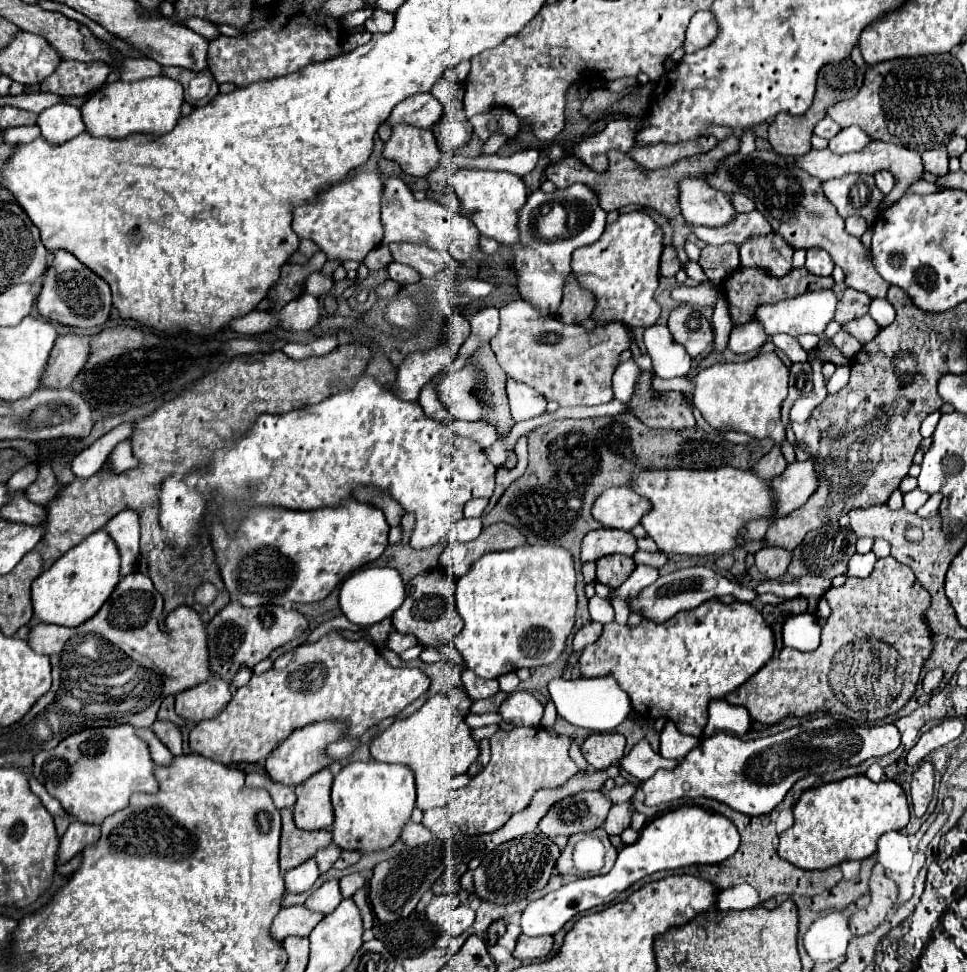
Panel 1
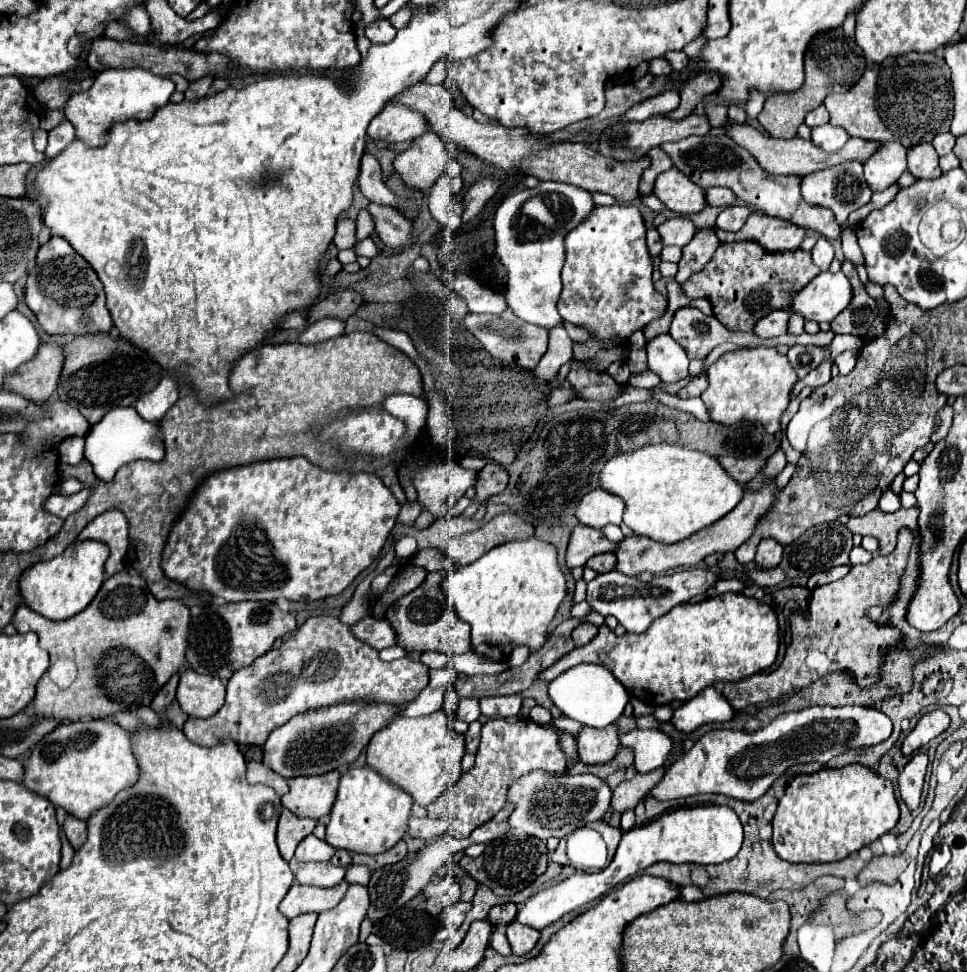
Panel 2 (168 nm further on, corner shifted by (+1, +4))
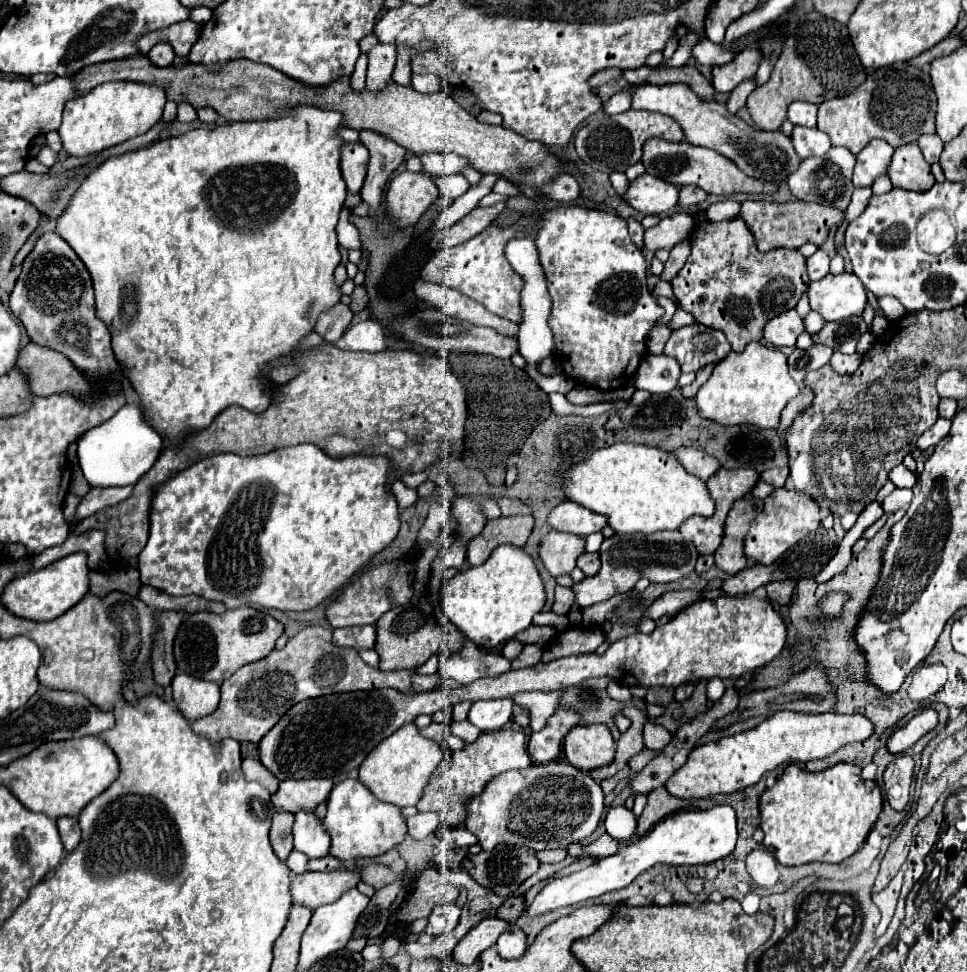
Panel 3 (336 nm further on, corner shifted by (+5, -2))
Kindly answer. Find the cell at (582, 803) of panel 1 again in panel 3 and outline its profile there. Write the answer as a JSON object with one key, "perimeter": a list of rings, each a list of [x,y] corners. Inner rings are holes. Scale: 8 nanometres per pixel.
{"perimeter":[[[550,761],[490,779],[478,795],[466,799],[464,825],[478,837],[484,851],[492,851],[500,843],[542,851],[584,841],[598,827],[602,813],[604,793],[600,785],[588,773],[564,761]]]}

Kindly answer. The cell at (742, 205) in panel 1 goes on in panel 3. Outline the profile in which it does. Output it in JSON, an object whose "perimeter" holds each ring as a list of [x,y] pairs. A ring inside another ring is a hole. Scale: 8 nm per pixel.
{"perimeter":[[[684,185],[680,187],[678,191],[678,205],[680,207],[690,207],[690,205],[698,205],[706,199],[706,191],[702,191],[700,187],[694,187],[694,185]]]}

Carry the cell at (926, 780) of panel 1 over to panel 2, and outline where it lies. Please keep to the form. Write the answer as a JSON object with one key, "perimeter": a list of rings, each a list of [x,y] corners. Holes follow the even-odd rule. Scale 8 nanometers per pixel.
{"perimeter":[[[916,753],[908,761],[908,765],[902,769],[902,775],[898,777],[900,797],[906,801],[906,805],[910,809],[918,809],[918,805],[920,805],[926,767],[928,767],[928,755],[926,753]]]}

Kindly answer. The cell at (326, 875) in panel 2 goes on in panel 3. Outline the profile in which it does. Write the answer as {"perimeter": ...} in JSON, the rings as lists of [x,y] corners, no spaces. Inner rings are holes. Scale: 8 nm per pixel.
{"perimeter":[[[292,851],[290,855],[288,855],[288,859],[286,859],[286,865],[294,871],[294,873],[306,873],[306,861],[308,861],[308,857],[302,853],[302,851]]]}

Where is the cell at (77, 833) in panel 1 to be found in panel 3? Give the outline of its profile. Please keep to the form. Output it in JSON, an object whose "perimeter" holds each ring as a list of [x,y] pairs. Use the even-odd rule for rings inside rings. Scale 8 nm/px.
{"perimeter":[[[58,817],[56,819],[64,849],[70,853],[76,849],[76,845],[80,843],[80,827],[78,827],[78,819],[76,817]]]}

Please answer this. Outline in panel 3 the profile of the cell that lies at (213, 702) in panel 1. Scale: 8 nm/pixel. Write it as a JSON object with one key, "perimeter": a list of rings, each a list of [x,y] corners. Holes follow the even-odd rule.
{"perimeter":[[[176,675],[172,681],[174,691],[174,703],[178,711],[188,719],[196,721],[200,717],[206,717],[208,713],[216,711],[220,703],[220,685],[202,681],[190,675]]]}

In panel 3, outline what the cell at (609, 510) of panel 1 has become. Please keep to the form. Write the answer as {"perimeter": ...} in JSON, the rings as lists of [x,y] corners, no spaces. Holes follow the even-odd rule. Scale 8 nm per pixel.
{"perimeter":[[[570,501],[558,503],[548,515],[548,525],[554,531],[564,531],[580,537],[600,531],[606,523],[606,517],[602,517],[600,513],[590,513],[590,509],[582,509],[580,505],[574,505]]]}

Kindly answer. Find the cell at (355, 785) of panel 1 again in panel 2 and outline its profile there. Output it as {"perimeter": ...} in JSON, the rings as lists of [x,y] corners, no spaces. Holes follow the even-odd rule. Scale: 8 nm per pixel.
{"perimeter":[[[348,767],[340,777],[338,795],[330,811],[330,823],[326,825],[326,841],[332,847],[346,849],[352,853],[368,853],[368,855],[384,853],[404,837],[410,809],[412,809],[412,797],[402,787],[394,785],[392,781],[388,781],[384,775],[380,775],[370,767]]]}

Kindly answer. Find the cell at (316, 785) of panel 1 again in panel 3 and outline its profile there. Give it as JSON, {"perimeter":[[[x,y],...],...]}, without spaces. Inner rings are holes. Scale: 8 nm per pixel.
{"perimeter":[[[288,779],[272,795],[276,811],[296,813],[298,809],[316,809],[332,791],[332,779]]]}

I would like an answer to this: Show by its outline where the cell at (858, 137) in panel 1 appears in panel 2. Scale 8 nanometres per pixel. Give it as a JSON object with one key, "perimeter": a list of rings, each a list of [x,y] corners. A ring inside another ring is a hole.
{"perimeter":[[[822,125],[812,129],[812,141],[822,147],[824,151],[838,151],[840,147],[844,147],[844,143],[850,139],[850,135],[842,129],[842,127],[834,127],[834,125]]]}

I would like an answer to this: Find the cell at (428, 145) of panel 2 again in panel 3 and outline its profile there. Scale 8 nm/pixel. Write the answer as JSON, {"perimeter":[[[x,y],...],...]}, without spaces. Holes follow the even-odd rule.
{"perimeter":[[[404,171],[396,175],[386,193],[386,213],[394,227],[416,225],[420,215],[438,197],[438,187],[422,173]]]}

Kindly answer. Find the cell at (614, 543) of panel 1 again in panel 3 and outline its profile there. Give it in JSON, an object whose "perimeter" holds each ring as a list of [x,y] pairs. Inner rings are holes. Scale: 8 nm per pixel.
{"perimeter":[[[550,531],[538,545],[538,555],[552,577],[570,573],[576,567],[580,553],[584,553],[582,539],[574,537],[572,533]]]}

